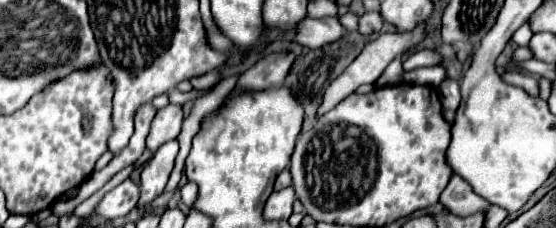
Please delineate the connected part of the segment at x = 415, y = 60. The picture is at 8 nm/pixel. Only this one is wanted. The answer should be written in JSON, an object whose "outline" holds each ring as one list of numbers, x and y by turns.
{"outline":[[424,49,424,51,416,51,414,55,410,55,403,62,403,69,404,71,412,71,416,67,432,67,432,65,438,65,438,63,440,63,440,55,430,51,430,49]]}

